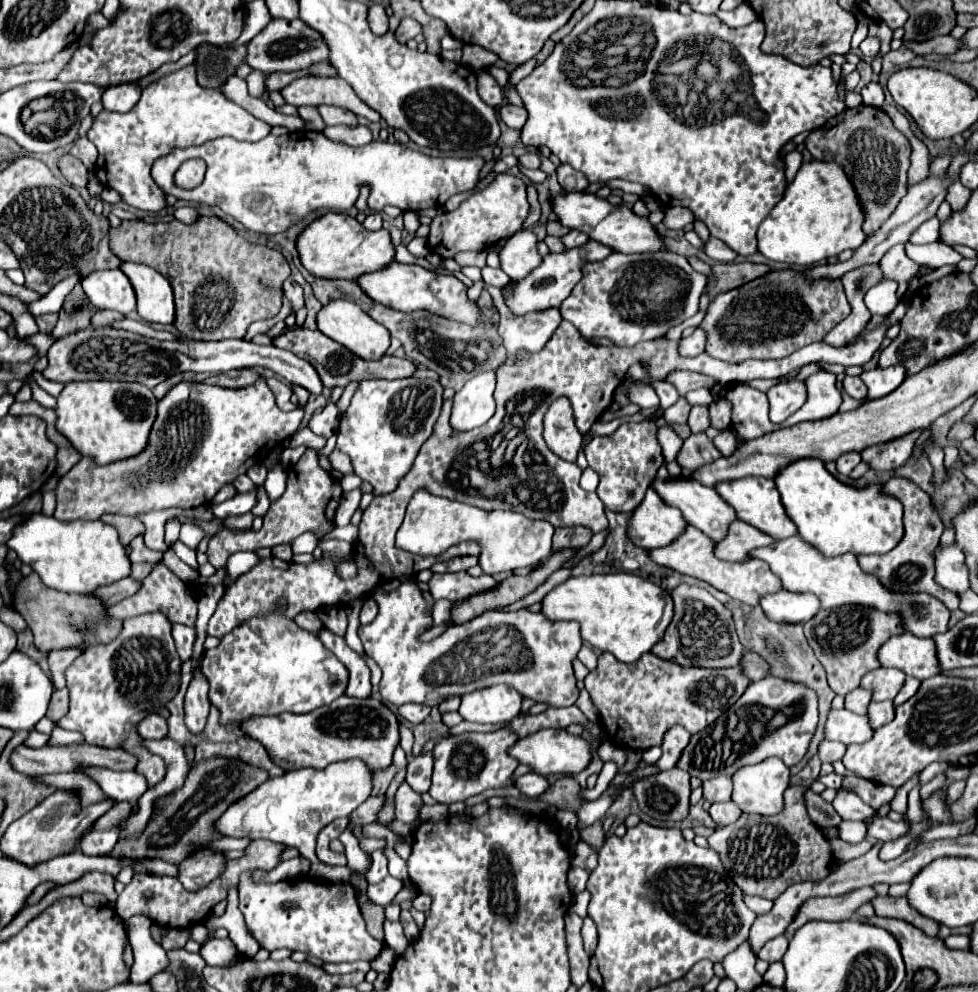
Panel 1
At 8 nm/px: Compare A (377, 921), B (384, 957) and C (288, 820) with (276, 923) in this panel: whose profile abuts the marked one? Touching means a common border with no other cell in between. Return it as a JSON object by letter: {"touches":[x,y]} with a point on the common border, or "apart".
{"A":{"touches":[366,927]},"B":{"touches":[377,954]},"C":{"touches":[327,880]}}

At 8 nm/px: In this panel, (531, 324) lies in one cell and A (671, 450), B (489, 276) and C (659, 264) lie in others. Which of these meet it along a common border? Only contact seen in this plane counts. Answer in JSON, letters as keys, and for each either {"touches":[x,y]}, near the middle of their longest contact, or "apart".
{"A":"apart","B":{"touches":[495,286]},"C":{"touches":[560,313]}}

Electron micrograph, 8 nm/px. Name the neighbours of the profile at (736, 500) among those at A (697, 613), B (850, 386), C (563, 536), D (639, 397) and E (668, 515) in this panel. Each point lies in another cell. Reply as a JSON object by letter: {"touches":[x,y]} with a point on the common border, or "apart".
{"A":"apart","B":"apart","C":"apart","D":"apart","E":"apart"}

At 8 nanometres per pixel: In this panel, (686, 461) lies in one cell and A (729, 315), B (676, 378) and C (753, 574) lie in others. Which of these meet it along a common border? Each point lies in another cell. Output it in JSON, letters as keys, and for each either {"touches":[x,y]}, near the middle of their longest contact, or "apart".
{"A":"apart","B":"apart","C":"apart"}

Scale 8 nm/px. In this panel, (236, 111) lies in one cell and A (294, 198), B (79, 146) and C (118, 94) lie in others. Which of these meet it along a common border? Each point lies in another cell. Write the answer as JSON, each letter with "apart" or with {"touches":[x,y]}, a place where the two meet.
{"A":{"touches":[194,145]},"B":{"touches":[92,142]},"C":{"touches":[126,111]}}

